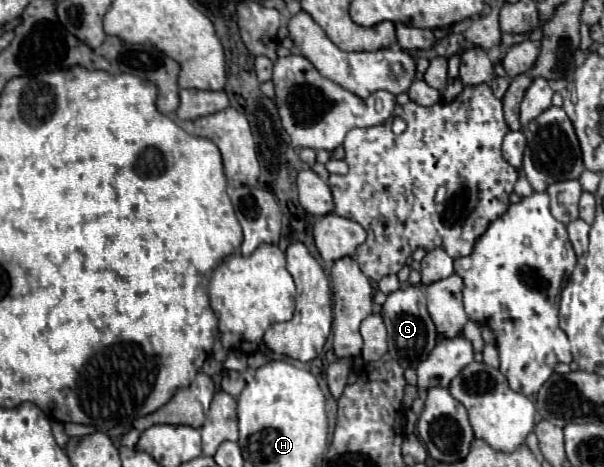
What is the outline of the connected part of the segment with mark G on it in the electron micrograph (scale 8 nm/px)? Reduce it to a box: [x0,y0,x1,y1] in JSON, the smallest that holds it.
[381,285,435,369]

